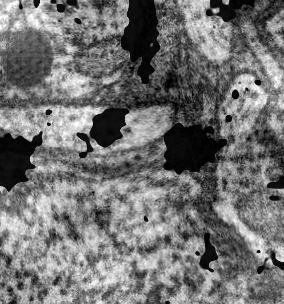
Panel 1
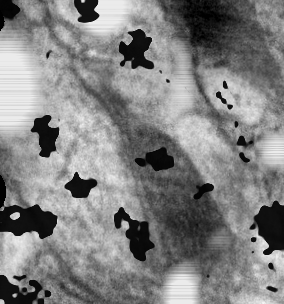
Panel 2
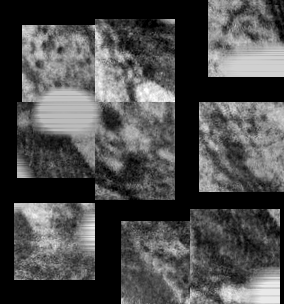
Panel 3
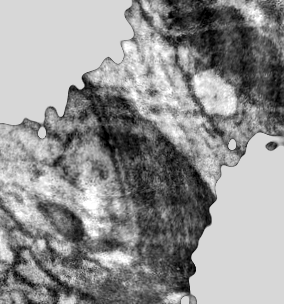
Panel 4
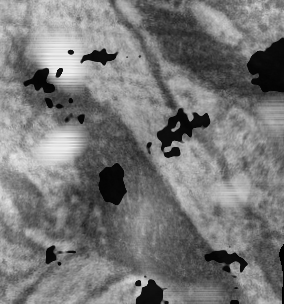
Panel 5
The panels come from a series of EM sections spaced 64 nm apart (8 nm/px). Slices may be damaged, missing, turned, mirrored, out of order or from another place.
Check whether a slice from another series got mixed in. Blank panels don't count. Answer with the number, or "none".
1

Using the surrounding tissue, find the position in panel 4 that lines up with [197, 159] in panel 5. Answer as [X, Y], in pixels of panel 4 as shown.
[226, 158]

